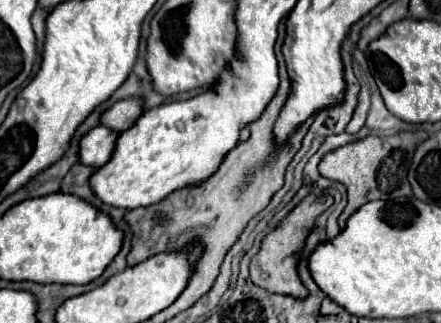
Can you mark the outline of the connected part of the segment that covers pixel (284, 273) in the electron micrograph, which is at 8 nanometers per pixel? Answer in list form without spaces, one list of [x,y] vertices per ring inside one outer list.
[[[307,194],[281,222],[279,226],[267,234],[261,242],[259,252],[251,258],[249,264],[249,272],[251,272],[251,280],[275,294],[289,294],[295,298],[305,298],[307,296],[307,288],[301,284],[299,276],[297,276],[297,252],[301,252],[301,246],[305,244],[305,238],[309,236],[309,232],[313,230],[315,218],[319,214],[323,214],[329,206],[333,204],[333,196],[317,196],[317,194]]]

